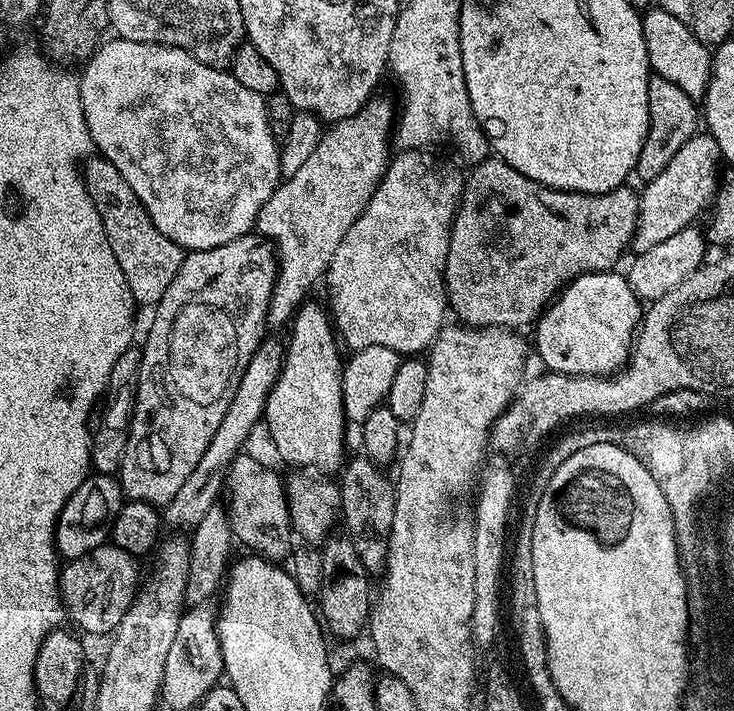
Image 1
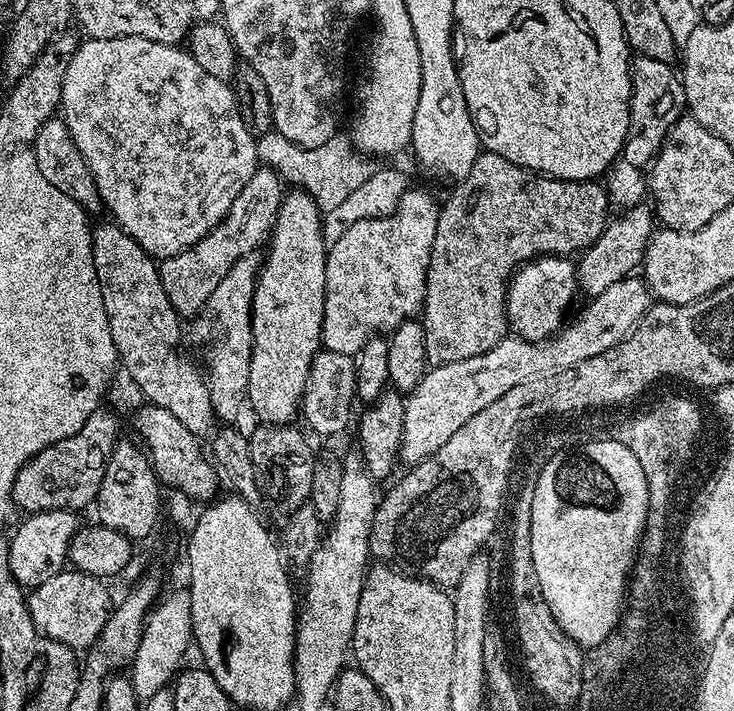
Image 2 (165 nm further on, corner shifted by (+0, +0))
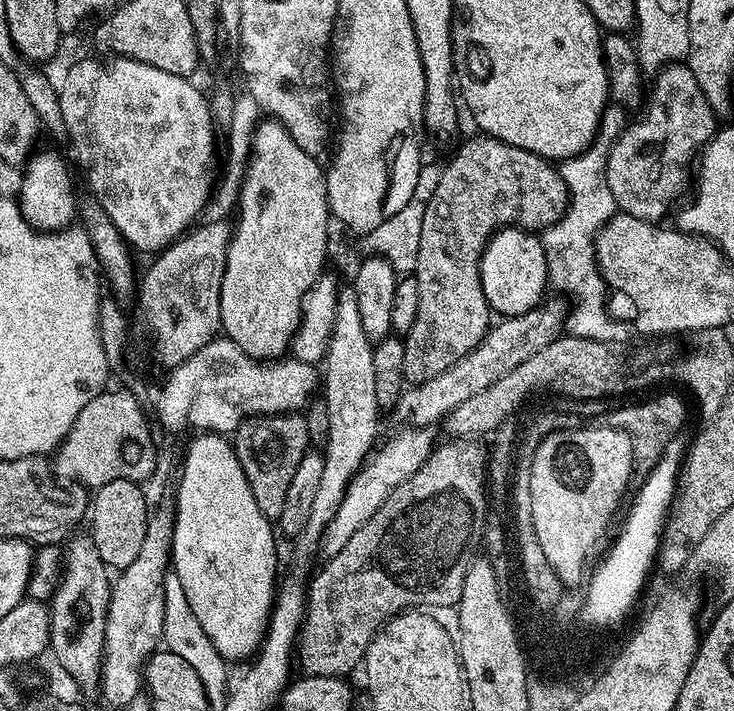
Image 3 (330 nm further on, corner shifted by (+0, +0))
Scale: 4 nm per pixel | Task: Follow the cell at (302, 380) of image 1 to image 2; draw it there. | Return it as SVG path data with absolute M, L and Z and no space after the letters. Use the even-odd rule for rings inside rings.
M292 190L285 195L276 215L276 224L267 245L268 257L262 260L256 289L252 299L252 353L250 354L250 382L248 383L247 407L256 411L261 425L291 425L302 408L306 378L317 352L321 351L324 295L326 294L326 262L328 253L323 244L322 213L308 192Z

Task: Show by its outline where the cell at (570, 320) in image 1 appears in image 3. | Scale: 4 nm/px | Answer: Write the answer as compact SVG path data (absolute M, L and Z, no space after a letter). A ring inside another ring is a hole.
M515 226L493 232L480 259L480 277L493 313L500 312L501 317L517 316L540 307L546 296L544 288L549 287L548 263L540 236L535 231Z

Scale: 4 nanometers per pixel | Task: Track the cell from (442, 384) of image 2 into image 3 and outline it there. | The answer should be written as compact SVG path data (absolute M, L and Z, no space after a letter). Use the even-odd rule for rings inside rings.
M404 426L399 431L393 440L386 441L380 450L378 448L371 455L364 468L348 483L346 494L320 540L319 551L324 552L325 557L338 554L338 550L342 550L342 546L346 546L346 542L350 542L350 538L354 538L354 534L358 534L358 530L362 530L362 526L366 526L366 522L378 514L382 502L386 502L386 498L390 498L390 494L394 494L394 490L398 490L406 478L416 473L431 454L434 447L431 427Z

